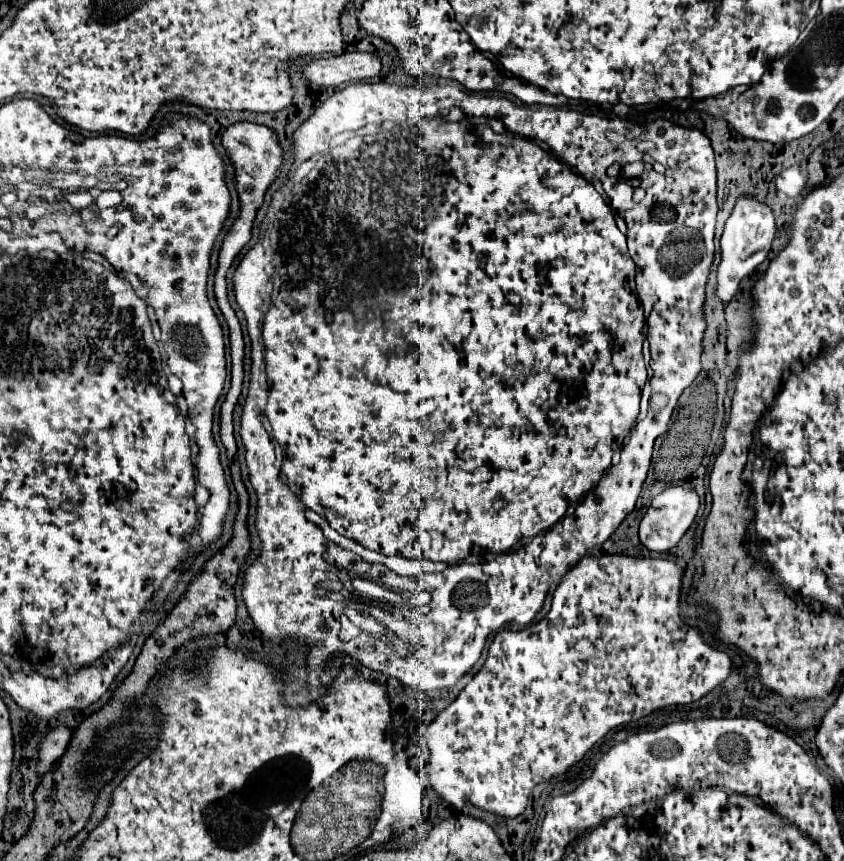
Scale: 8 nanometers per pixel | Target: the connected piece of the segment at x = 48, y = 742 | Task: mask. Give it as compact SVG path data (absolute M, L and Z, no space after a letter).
M64 725L54 727L44 737L44 741L40 743L40 765L38 765L38 773L40 775L48 773L52 769L52 765L64 755L70 737L72 737L72 729L64 727Z

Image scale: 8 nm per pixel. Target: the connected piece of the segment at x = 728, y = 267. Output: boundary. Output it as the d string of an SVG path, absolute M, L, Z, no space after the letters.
M748 197L738 199L730 219L726 221L726 227L724 227L724 233L722 233L722 239L720 239L722 259L720 259L720 265L718 265L718 271L716 271L716 279L718 279L716 297L724 305L734 297L740 281L746 275L750 275L752 271L756 271L760 263L764 263L764 259L770 253L774 235L776 235L776 223L774 223L772 211L764 203L756 203Z

